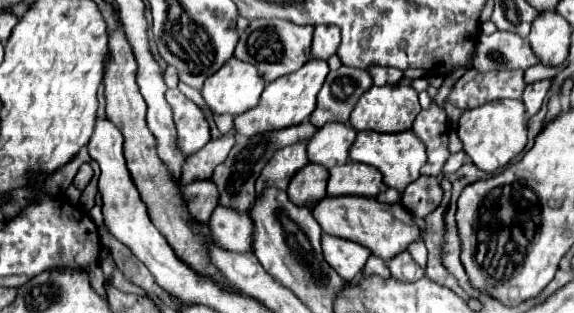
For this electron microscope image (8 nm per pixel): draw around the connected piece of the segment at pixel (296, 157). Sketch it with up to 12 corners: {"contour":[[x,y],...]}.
{"contour":[[306,142],[278,150],[262,168],[256,192],[288,188],[308,164]]}

